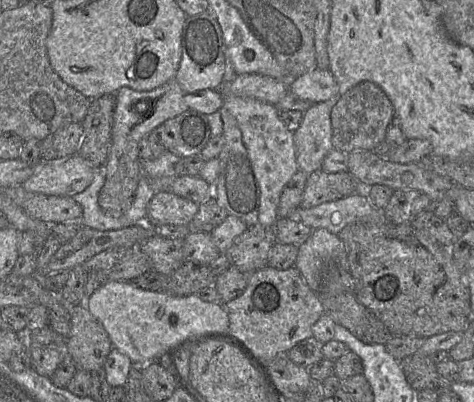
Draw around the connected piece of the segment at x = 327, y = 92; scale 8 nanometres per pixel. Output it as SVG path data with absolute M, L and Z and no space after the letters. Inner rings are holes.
M318 67L290 84L289 92L312 104L329 100L338 92L338 84L330 70Z

